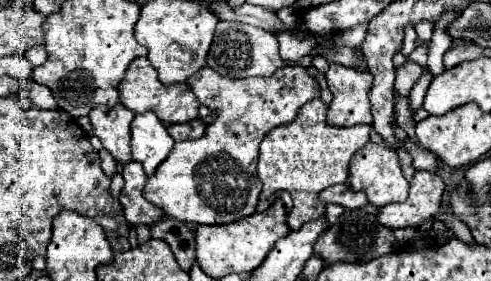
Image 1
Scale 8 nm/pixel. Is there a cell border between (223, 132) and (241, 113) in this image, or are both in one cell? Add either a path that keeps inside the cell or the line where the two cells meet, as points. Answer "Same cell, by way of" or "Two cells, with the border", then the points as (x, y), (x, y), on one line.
Same cell, by way of (224, 118)

